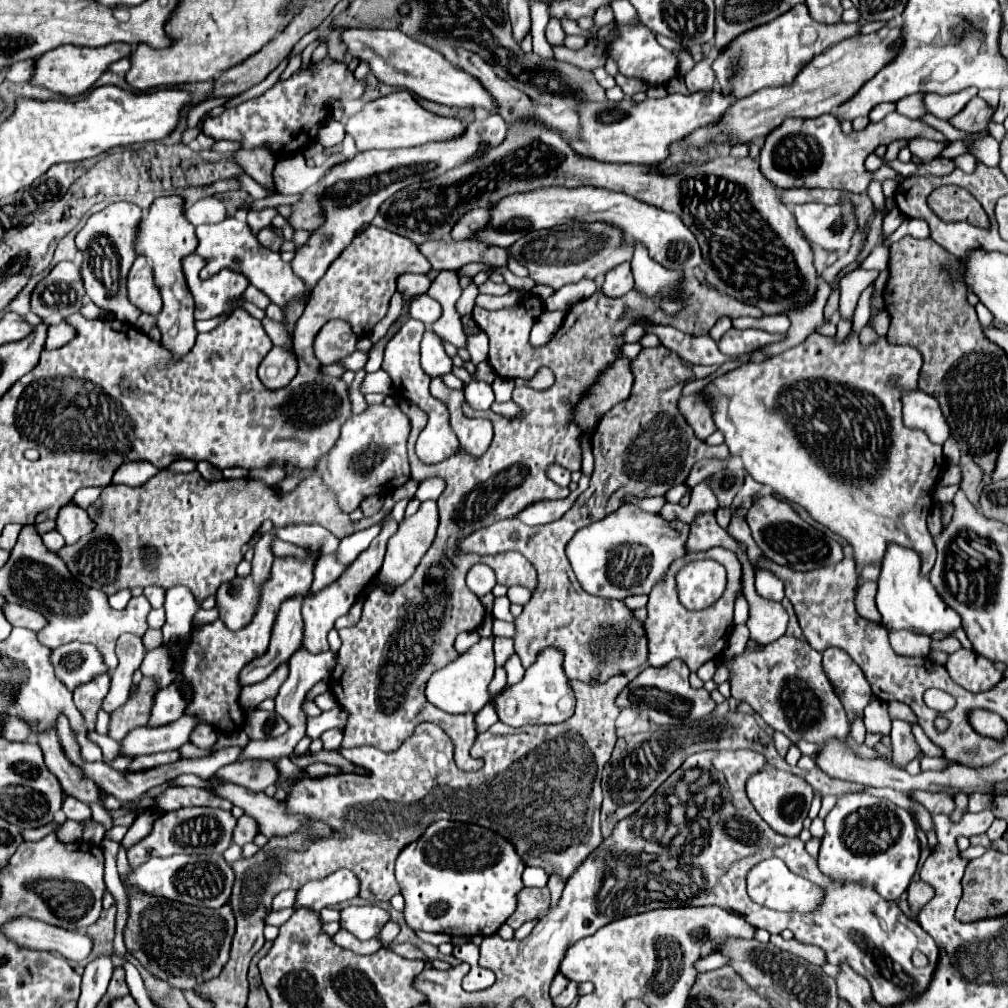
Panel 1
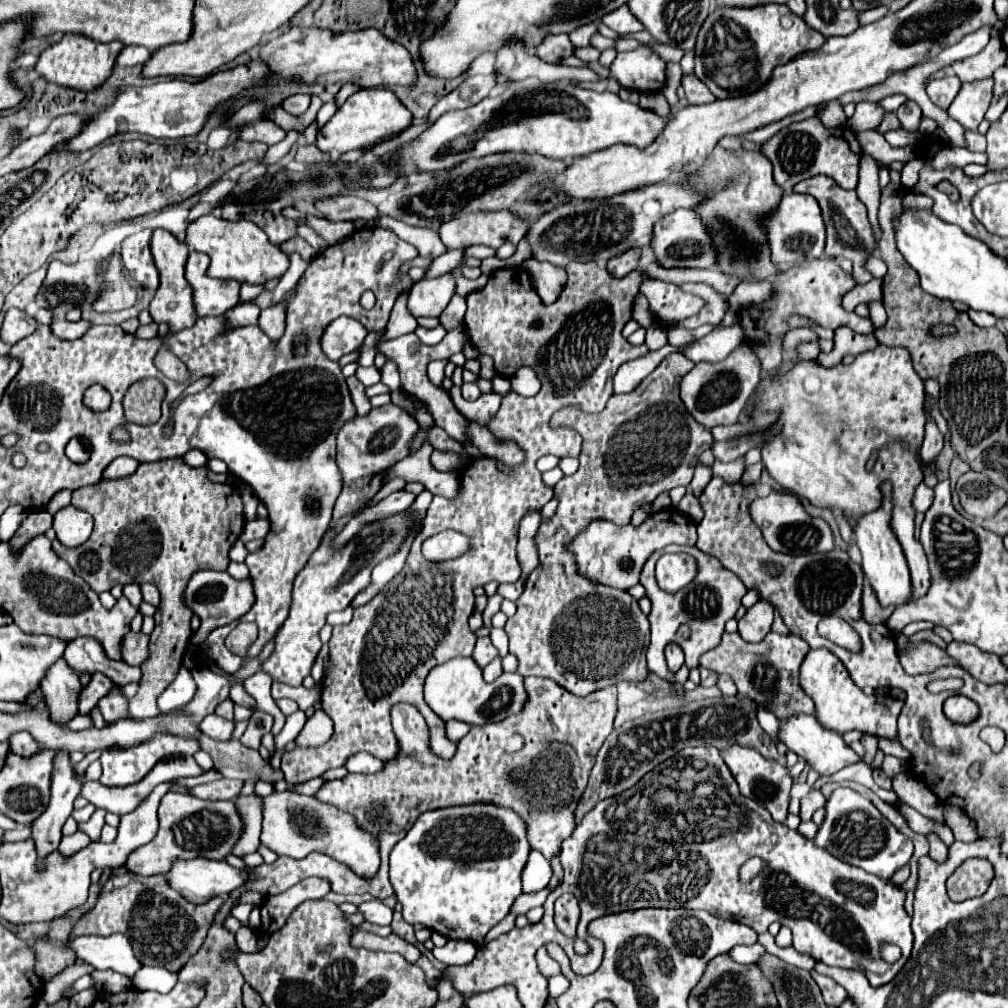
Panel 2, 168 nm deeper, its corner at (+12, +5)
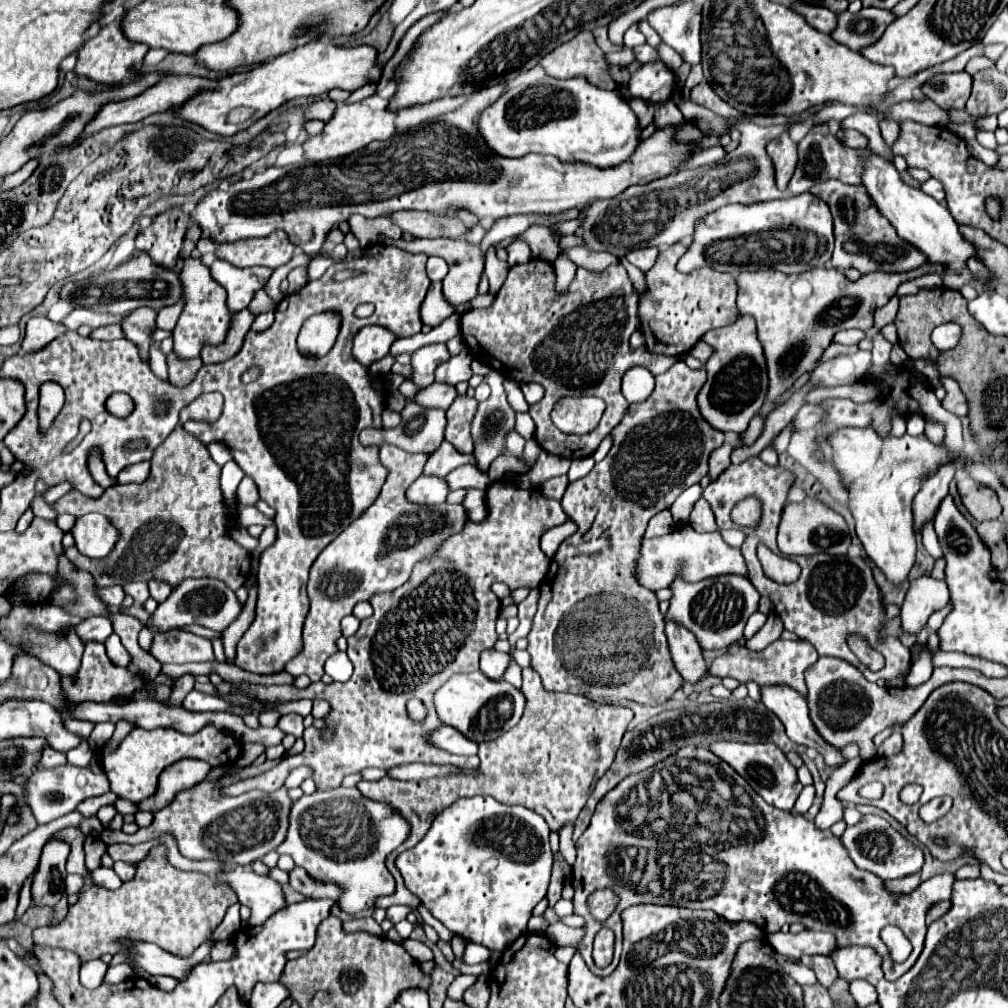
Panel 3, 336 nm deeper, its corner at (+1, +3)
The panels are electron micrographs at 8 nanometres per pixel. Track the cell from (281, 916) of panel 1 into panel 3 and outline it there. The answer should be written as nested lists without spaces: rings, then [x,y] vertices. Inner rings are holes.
[[[129,942],[127,950],[135,952],[133,964],[131,964],[133,968],[141,966],[143,970],[147,970],[153,976],[171,976],[175,980],[185,980],[189,976],[189,972],[209,956],[211,942],[201,944],[189,958],[169,954],[169,952],[161,950],[159,946],[153,946],[147,942]]]

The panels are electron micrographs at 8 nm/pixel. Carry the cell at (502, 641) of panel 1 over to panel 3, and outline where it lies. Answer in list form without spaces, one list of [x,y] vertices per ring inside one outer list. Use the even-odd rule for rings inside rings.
[[[483,650],[481,652],[481,672],[491,680],[501,680],[505,670],[509,668],[509,654],[497,650]]]

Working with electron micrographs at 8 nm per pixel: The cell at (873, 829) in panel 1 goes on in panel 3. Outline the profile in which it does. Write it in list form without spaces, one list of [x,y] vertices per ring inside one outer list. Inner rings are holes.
[[[865,816],[863,822],[845,830],[841,842],[845,844],[851,860],[859,868],[873,872],[881,880],[905,878],[919,872],[923,866],[923,852],[917,846],[913,846],[909,840],[905,840],[897,830],[893,830],[889,822],[883,820],[881,816]]]

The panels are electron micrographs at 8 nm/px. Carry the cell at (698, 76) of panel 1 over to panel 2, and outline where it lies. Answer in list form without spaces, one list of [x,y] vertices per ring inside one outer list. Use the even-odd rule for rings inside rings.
[[[684,74],[682,76],[682,88],[684,88],[686,100],[690,104],[708,104],[708,102],[714,100],[714,94],[694,74]]]

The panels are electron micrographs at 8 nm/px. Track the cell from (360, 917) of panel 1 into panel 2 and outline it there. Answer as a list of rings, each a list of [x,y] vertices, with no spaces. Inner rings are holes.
[[[368,900],[358,904],[358,912],[366,918],[366,922],[370,924],[378,924],[378,926],[388,926],[392,922],[392,910],[388,906],[384,906],[380,900]]]

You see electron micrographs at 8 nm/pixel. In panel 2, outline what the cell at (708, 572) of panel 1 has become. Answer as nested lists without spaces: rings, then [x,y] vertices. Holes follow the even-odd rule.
[[[664,554],[656,564],[658,586],[666,592],[678,592],[698,574],[698,562],[688,554]]]

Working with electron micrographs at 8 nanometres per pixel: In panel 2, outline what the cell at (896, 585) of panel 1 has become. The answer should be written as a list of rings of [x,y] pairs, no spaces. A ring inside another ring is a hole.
[[[882,484],[882,492],[884,492],[884,504],[870,514],[864,514],[856,528],[854,528],[854,536],[856,536],[856,544],[862,552],[862,570],[866,580],[870,582],[870,586],[874,588],[880,606],[888,608],[888,606],[900,606],[906,604],[912,594],[912,580],[910,580],[910,570],[902,552],[900,542],[896,540],[894,532],[890,530],[888,522],[890,522],[890,512],[892,512],[892,504],[890,504],[890,484]]]

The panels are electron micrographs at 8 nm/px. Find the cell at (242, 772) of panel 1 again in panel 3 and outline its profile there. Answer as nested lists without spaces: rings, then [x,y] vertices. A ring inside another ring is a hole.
[[[181,760],[181,762],[175,762],[173,766],[165,768],[159,778],[157,794],[149,800],[143,800],[139,804],[141,810],[155,812],[155,810],[169,806],[169,802],[173,802],[173,798],[181,790],[189,790],[195,784],[203,782],[207,778],[207,774],[211,772],[211,768],[213,766],[209,766],[207,762],[201,762],[201,760]]]

